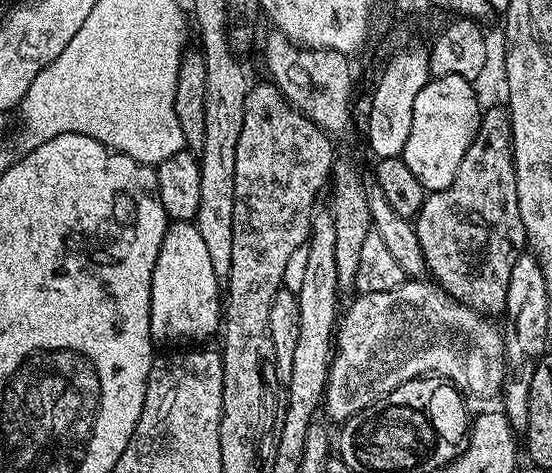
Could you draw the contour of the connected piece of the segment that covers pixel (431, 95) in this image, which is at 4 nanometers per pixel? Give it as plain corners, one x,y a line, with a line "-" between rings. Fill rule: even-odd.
437,75
429,78
422,93
418,93
418,98
414,100
414,122
410,125
410,137
406,137
402,158
410,173
418,177
425,192
444,191
452,184
458,173
458,165
462,165
462,157
466,157
466,149
476,137
481,114
482,110
475,100
471,82
457,75

